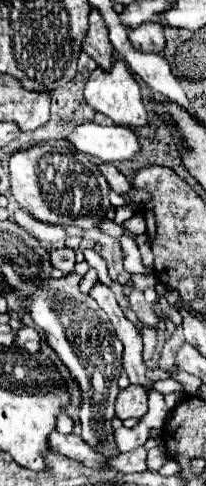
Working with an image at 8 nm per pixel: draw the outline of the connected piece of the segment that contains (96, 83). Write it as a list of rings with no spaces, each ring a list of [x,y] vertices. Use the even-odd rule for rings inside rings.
[[[117,60],[109,72],[103,72],[101,68],[93,70],[87,84],[85,84],[83,96],[85,96],[85,102],[95,112],[105,114],[107,118],[113,120],[113,124],[121,124],[121,126],[129,126],[129,128],[139,128],[139,126],[147,124],[147,110],[145,110],[143,100],[141,100],[139,84],[131,76],[131,72],[127,70],[123,60]]]

